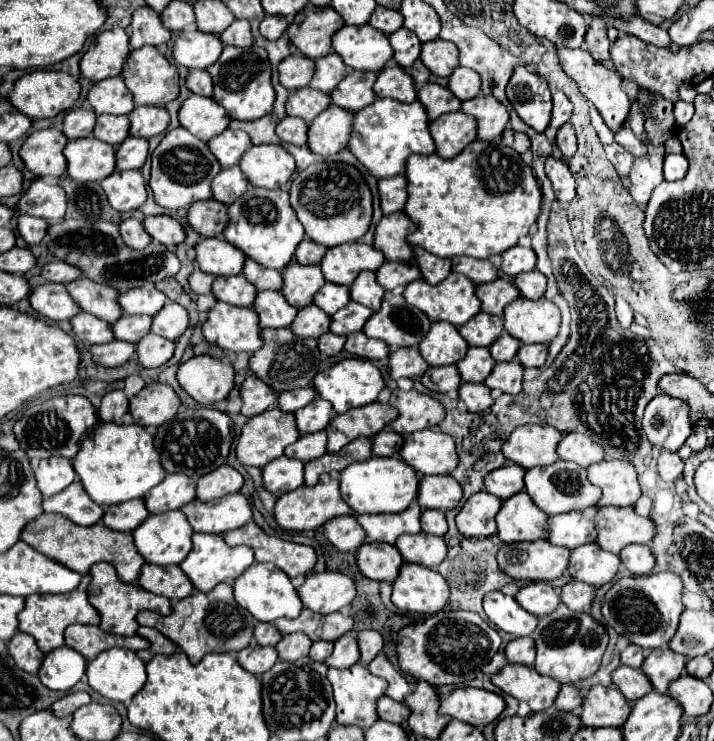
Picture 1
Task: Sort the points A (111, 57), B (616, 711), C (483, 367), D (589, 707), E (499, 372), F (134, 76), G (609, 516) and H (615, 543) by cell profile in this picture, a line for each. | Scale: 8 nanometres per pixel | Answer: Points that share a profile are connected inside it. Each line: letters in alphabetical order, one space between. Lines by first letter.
A
B D
C
E
F
G H

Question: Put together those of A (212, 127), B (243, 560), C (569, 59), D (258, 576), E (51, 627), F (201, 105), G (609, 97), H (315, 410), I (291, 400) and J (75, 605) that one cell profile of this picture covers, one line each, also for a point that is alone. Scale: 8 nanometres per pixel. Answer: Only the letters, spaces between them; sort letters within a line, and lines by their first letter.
A F
B
C G
D
E J
H
I

